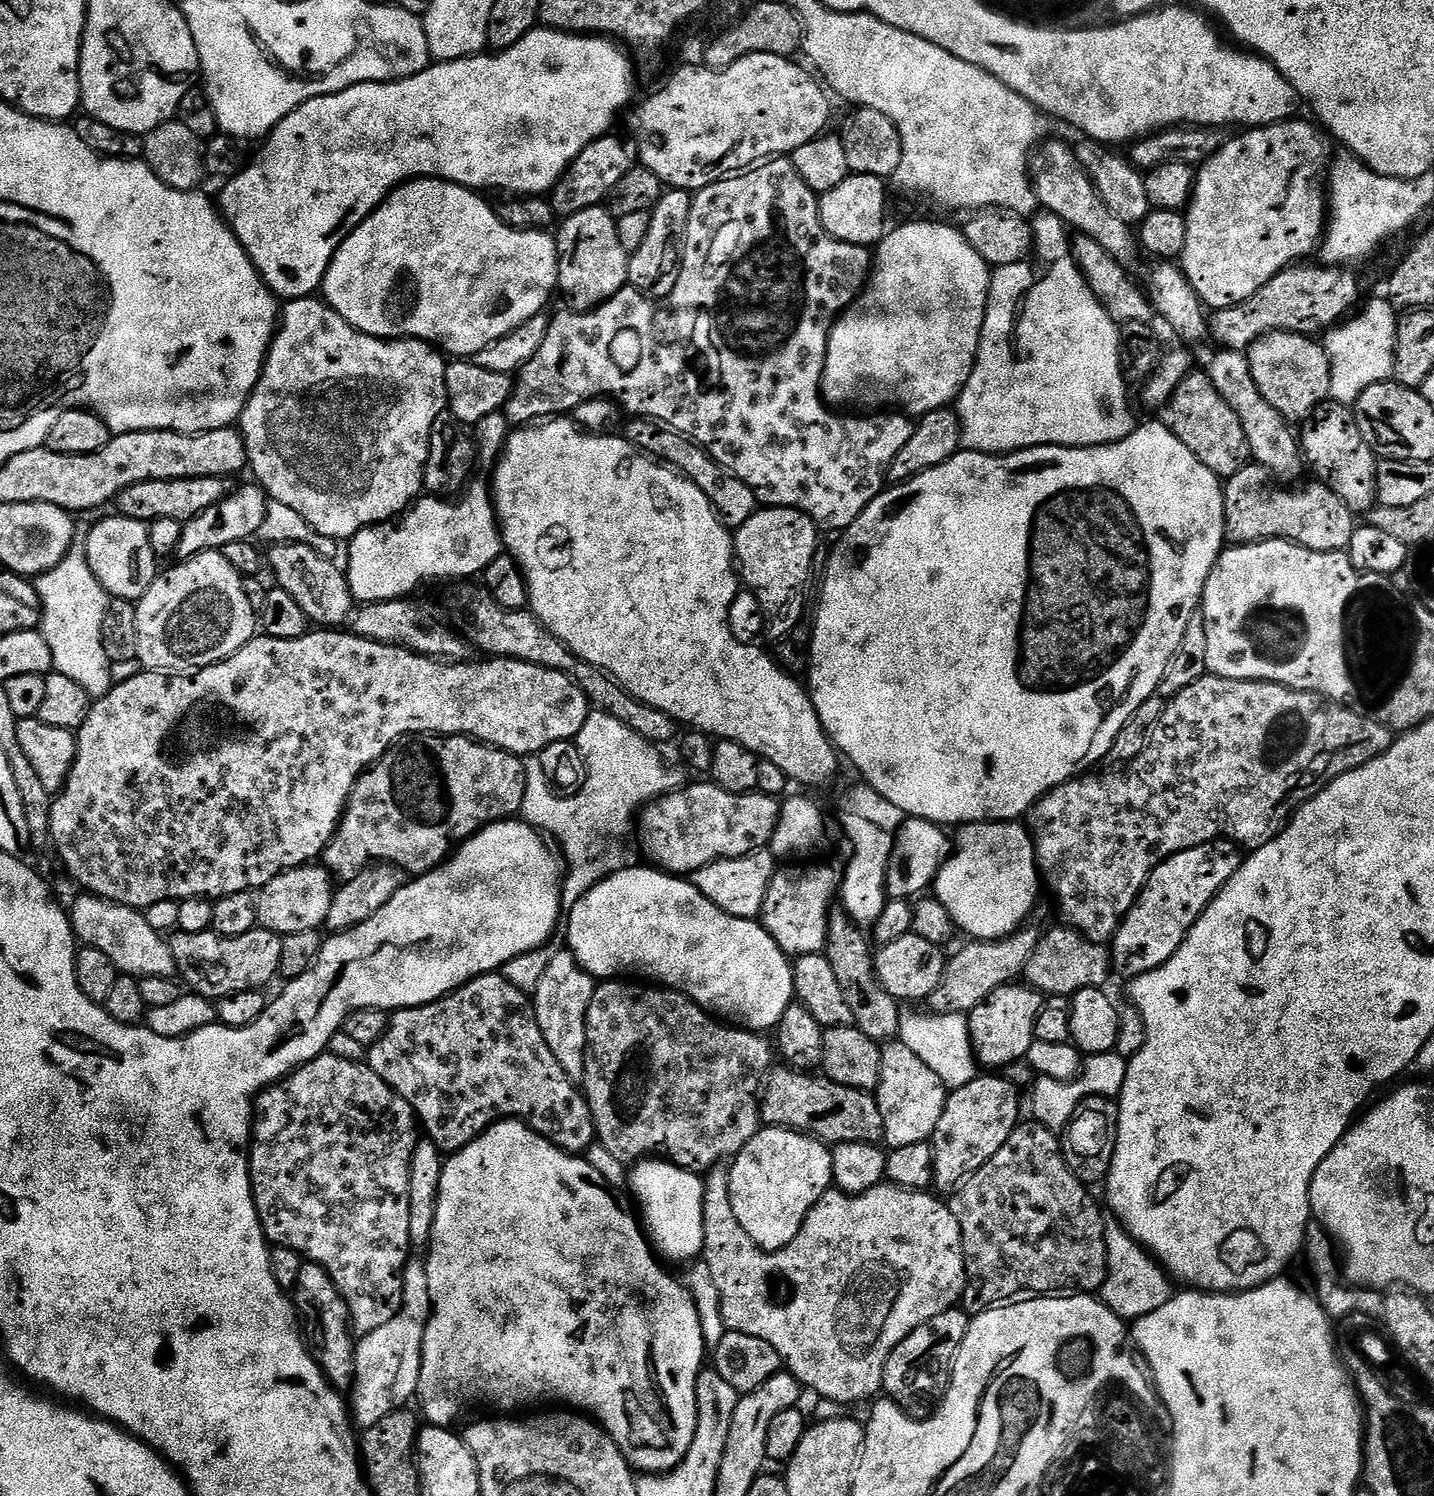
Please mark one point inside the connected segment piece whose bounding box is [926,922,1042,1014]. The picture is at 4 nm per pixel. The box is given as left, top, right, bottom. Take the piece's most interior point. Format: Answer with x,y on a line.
973,973

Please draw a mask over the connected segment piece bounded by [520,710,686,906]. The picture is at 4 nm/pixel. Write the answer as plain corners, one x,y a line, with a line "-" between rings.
589,711
586,726
582,726
574,743
586,762
586,782
580,793
563,797
551,790
532,790
520,807
527,823
541,833
553,832
564,847
568,868
566,864
562,900
568,906
577,904
598,881
621,867
620,839
627,832
629,835
630,825
644,805
679,792
686,784
685,773
679,767
668,768
657,745
634,734
634,730
622,726
618,718
610,718
605,712

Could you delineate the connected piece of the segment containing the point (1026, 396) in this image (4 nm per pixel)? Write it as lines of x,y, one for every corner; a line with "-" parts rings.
1051,214
1037,215
1031,221
1031,225
1034,237
1034,259
1022,264
1002,266
993,271
992,285
988,291
988,309
984,315
976,365
958,397
958,411
962,426
960,439
963,447
969,452
1007,454
1009,452
1021,452
1023,448
1041,448
1047,444
1059,448
1097,448
1100,444
1117,444
1119,440
1126,439
1138,426
1138,419
1136,420
1131,406
1128,405
1130,388
1124,379
1124,371
1120,361
1121,325
1110,318
1110,314
1090,290
1086,278
1081,274
1079,266
1076,265
1068,225

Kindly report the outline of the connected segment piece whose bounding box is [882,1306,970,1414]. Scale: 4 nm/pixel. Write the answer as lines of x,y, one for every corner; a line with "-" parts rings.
957,1306
938,1314
938,1318
930,1318
930,1322
922,1322
918,1330
898,1342
884,1367
883,1395
895,1400
901,1408
916,1414
923,1413
920,1411
923,1410
924,1403
935,1405
948,1390
952,1364
962,1346
962,1338
966,1338
969,1319
969,1313

